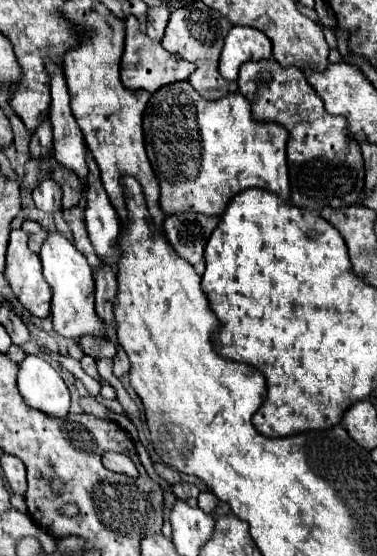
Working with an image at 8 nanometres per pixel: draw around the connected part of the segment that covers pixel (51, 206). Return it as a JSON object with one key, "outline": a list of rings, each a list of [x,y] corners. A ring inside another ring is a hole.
{"outline":[[[46,177],[32,191],[32,197],[34,197],[36,207],[42,209],[42,211],[46,211],[46,213],[62,211],[62,189],[60,189],[60,185],[52,177]]]}

